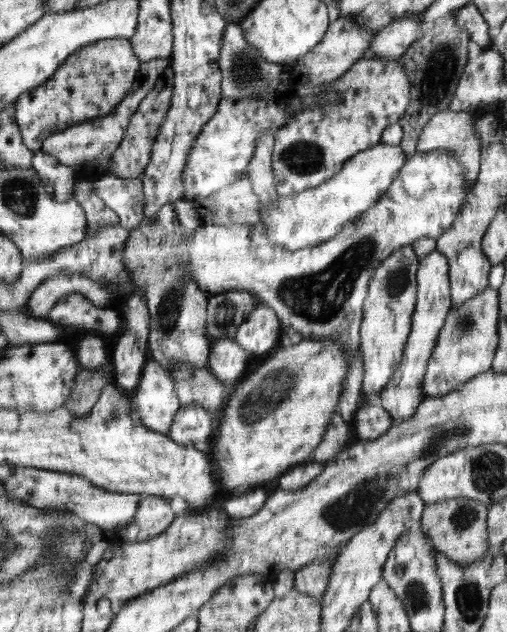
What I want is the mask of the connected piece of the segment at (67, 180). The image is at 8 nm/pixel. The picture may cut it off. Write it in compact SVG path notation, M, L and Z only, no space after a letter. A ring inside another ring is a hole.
M34 150L31 152L32 169L40 177L40 184L51 186L56 201L68 200L75 185L73 170L58 164L49 154Z

